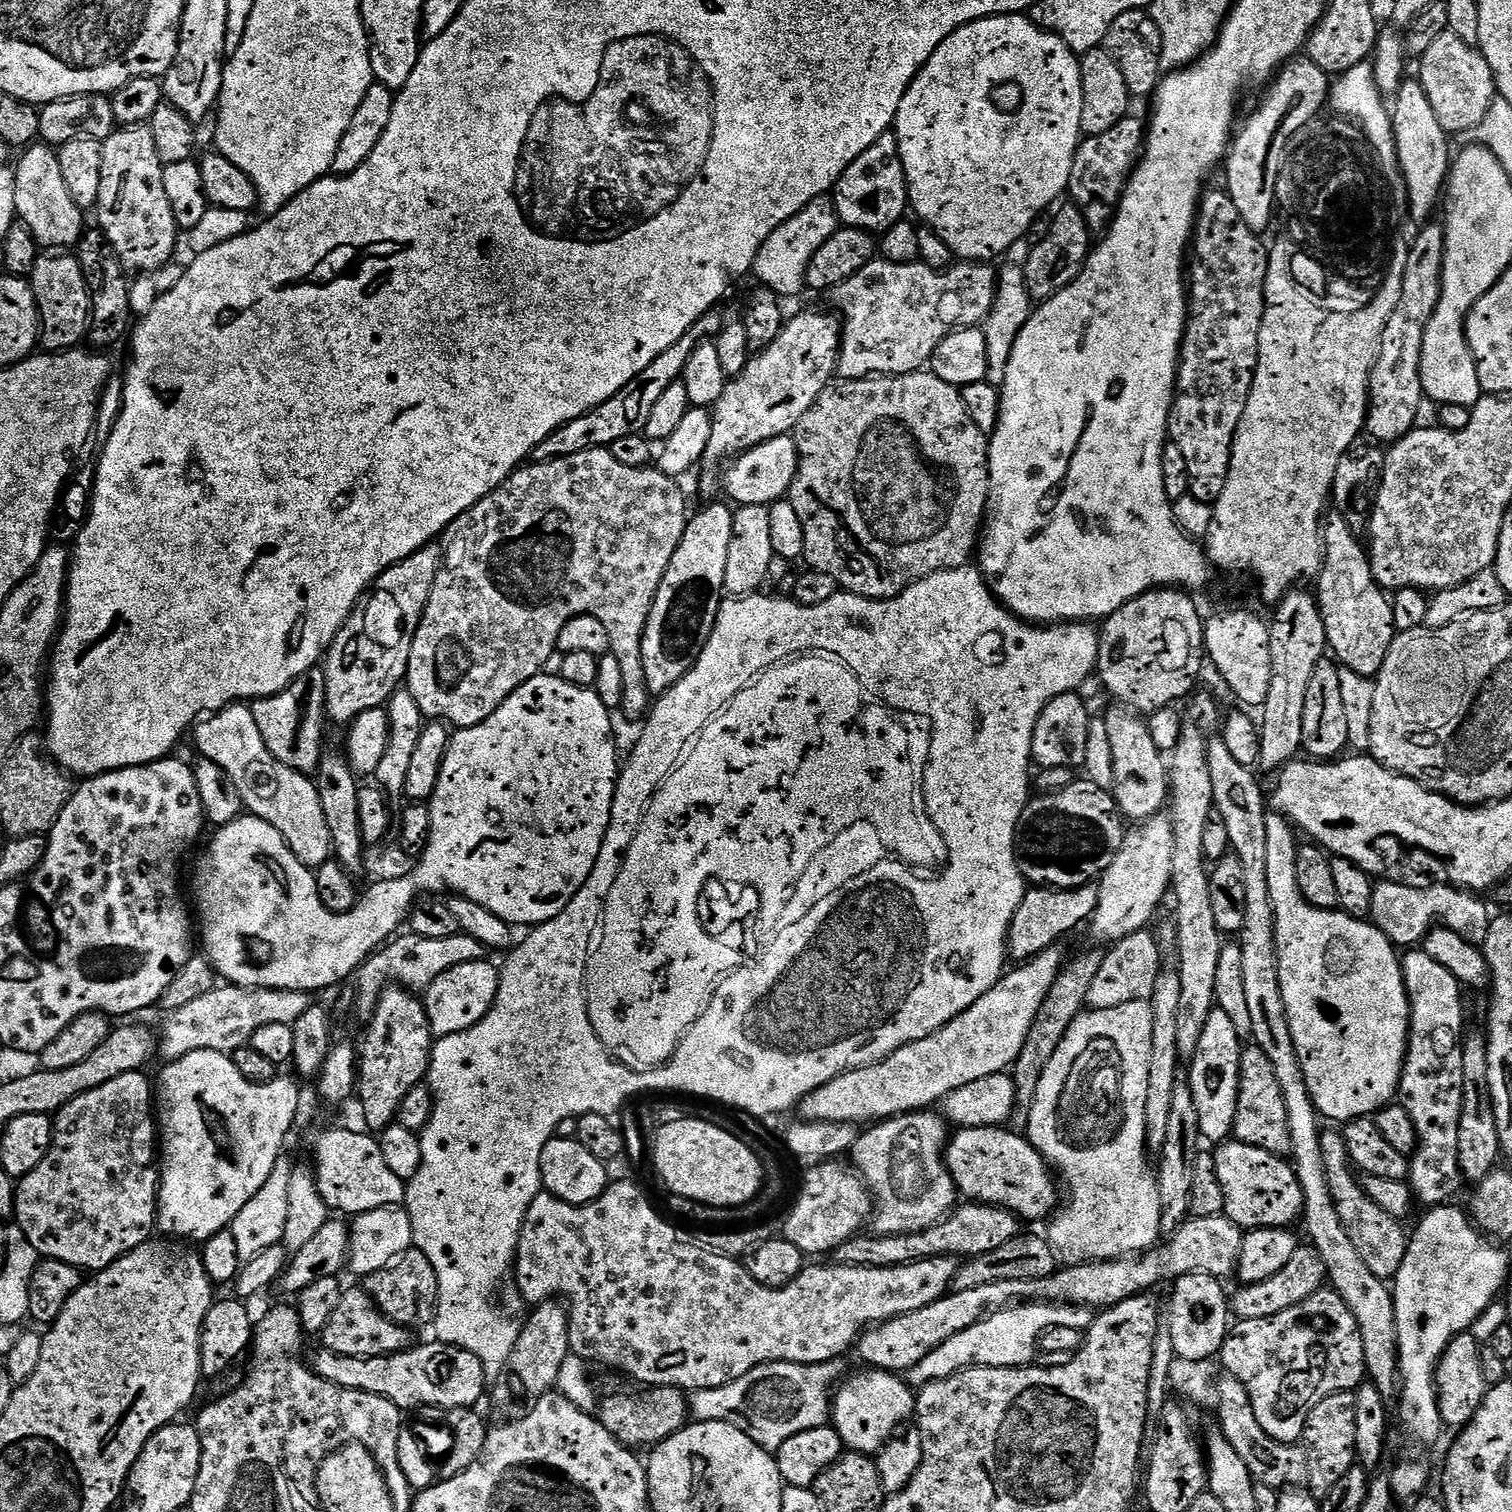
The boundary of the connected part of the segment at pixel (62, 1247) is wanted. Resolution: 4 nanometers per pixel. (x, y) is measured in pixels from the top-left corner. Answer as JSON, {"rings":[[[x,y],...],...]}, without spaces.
{"rings":[[[143,1071],[127,1072],[118,1078],[110,1078],[110,1082],[74,1098],[67,1106],[55,1113],[52,1125],[52,1145],[46,1158],[42,1158],[42,1162],[38,1162],[38,1166],[34,1166],[34,1170],[30,1170],[30,1174],[19,1177],[18,1183],[15,1185],[14,1220],[22,1230],[22,1234],[30,1242],[30,1246],[34,1246],[37,1257],[66,1262],[70,1266],[95,1274],[104,1268],[109,1268],[118,1258],[122,1258],[128,1252],[132,1252],[138,1246],[153,1239],[158,1228],[158,1201],[160,1198],[158,1120],[154,1115],[154,1084],[153,1081],[148,1081],[144,1075]]]}

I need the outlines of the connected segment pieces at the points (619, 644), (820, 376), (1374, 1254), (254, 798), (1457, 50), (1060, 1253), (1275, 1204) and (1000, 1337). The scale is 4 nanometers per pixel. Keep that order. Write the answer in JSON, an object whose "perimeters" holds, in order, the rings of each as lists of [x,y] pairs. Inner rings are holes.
{"perimeters":[[[[591,448],[582,450],[578,454],[547,460],[541,464],[532,462],[517,468],[507,480],[501,482],[490,494],[486,494],[486,498],[482,498],[477,504],[470,506],[470,510],[466,510],[458,519],[450,522],[442,533],[440,569],[434,578],[434,586],[430,590],[430,598],[426,602],[422,622],[414,634],[414,646],[410,650],[406,677],[406,691],[414,698],[418,710],[422,710],[425,718],[432,722],[443,722],[456,730],[473,728],[486,722],[486,718],[490,718],[490,714],[494,714],[494,710],[498,710],[498,706],[502,706],[502,702],[506,702],[506,698],[510,698],[510,694],[514,694],[518,686],[522,686],[530,678],[541,675],[547,669],[544,667],[547,666],[548,659],[551,658],[552,652],[557,651],[558,634],[562,634],[562,626],[566,626],[570,618],[593,616],[598,618],[598,622],[602,622],[602,626],[606,626],[606,631],[610,633],[611,655],[616,656],[618,666],[622,666],[624,679],[622,712],[632,720],[643,721],[654,704],[642,662],[642,642],[646,622],[650,618],[654,598],[662,586],[662,578],[670,566],[670,558],[674,558],[674,550],[678,550],[682,542],[682,534],[690,519],[688,504],[684,501],[684,492],[676,484],[679,483],[673,477],[667,476],[655,467],[622,466],[622,462],[618,462],[618,458],[614,458],[614,454],[608,448]]],[[[804,312],[801,316],[790,319],[783,325],[781,332],[768,349],[753,355],[748,361],[746,370],[738,377],[729,379],[724,387],[722,398],[711,409],[713,429],[710,442],[706,446],[702,461],[705,472],[700,476],[700,488],[706,495],[712,496],[716,491],[721,491],[722,480],[716,477],[715,468],[720,460],[731,461],[741,452],[748,452],[754,446],[766,442],[775,436],[791,433],[800,419],[814,406],[823,388],[827,388],[838,368],[838,357],[842,347],[842,324],[839,319],[827,316],[824,312]]],[[[1325,1131],[1320,1141],[1326,1178],[1330,1182],[1330,1194],[1334,1198],[1338,1218],[1342,1218],[1342,1226],[1346,1226],[1346,1234],[1350,1234],[1350,1242],[1354,1242],[1354,1250],[1362,1254],[1362,1262],[1370,1266],[1370,1270],[1378,1279],[1385,1282],[1391,1281],[1398,1274],[1402,1266],[1402,1258],[1408,1249],[1409,1237],[1406,1232],[1404,1236],[1403,1230],[1400,1229],[1403,1228],[1401,1221],[1386,1214],[1386,1210],[1378,1206],[1378,1202],[1368,1197],[1363,1183],[1358,1179],[1350,1163],[1346,1142],[1339,1131]]],[[[237,702],[224,708],[223,711],[209,715],[201,719],[195,725],[196,744],[200,747],[200,756],[205,760],[212,760],[230,778],[234,778],[234,786],[238,786],[238,794],[242,794],[245,809],[251,815],[264,820],[270,826],[274,826],[282,834],[282,838],[288,843],[288,849],[300,859],[307,868],[317,869],[325,864],[333,855],[332,835],[326,826],[326,818],[322,814],[322,802],[315,783],[305,773],[296,772],[290,766],[278,762],[274,754],[266,746],[262,738],[262,730],[258,730],[258,722],[254,722],[254,714],[247,703]]],[[[1452,31],[1443,32],[1438,39],[1430,46],[1430,50],[1426,50],[1426,54],[1419,57],[1420,73],[1418,79],[1424,88],[1426,98],[1430,102],[1430,110],[1434,110],[1434,118],[1438,118],[1442,130],[1449,134],[1463,134],[1472,127],[1478,126],[1486,117],[1487,111],[1493,100],[1497,99],[1496,83],[1492,77],[1490,66],[1486,62],[1486,58],[1476,48],[1471,48],[1458,38],[1457,34]]],[[[1148,1000],[1130,1001],[1126,1002],[1125,1005],[1120,1005],[1117,1008],[1112,1009],[1081,1011],[1080,1014],[1075,1016],[1072,1020],[1072,1024],[1069,1025],[1066,1030],[1066,1034],[1062,1038],[1058,1050],[1054,1050],[1054,1056],[1050,1058],[1048,1064],[1045,1066],[1042,1078],[1038,1082],[1038,1090],[1036,1091],[1036,1097],[1032,1103],[1030,1112],[1032,1117],[1028,1120],[1026,1135],[1028,1141],[1044,1155],[1045,1160],[1055,1165],[1058,1172],[1058,1167],[1060,1167],[1061,1173],[1059,1172],[1059,1175],[1062,1177],[1062,1180],[1062,1175],[1064,1175],[1064,1180],[1068,1183],[1068,1196],[1072,1201],[1069,1202],[1068,1208],[1061,1207],[1059,1211],[1055,1213],[1054,1219],[1047,1225],[1047,1227],[1049,1226],[1048,1232],[1046,1231],[1048,1243],[1052,1245],[1057,1257],[1059,1257],[1065,1265],[1090,1264],[1097,1260],[1131,1258],[1137,1254],[1143,1254],[1157,1247],[1158,1241],[1161,1239],[1161,1237],[1159,1238],[1159,1236],[1162,1236],[1162,1229],[1160,1227],[1160,1202],[1157,1173],[1154,1171],[1153,1165],[1148,1165],[1148,1156],[1150,1156],[1150,1152],[1146,1147],[1146,1096],[1147,1084],[1150,1082],[1151,1032],[1152,1006]],[[1100,1052],[1112,1052],[1112,1056],[1108,1056],[1108,1060],[1100,1060]],[[1068,1072],[1072,1072],[1072,1124],[1068,1124],[1068,1128],[1072,1128],[1072,1132],[1060,1132],[1060,1088],[1064,1089],[1064,1080],[1068,1080]]],[[[1224,1142],[1215,1149],[1218,1182],[1224,1187],[1224,1215],[1242,1230],[1288,1228],[1301,1219],[1304,1195],[1295,1167],[1285,1157],[1239,1142]]],[[[1036,1302],[1031,1306],[1007,1308],[985,1320],[980,1320],[970,1330],[962,1330],[962,1334],[954,1334],[946,1342],[932,1349],[932,1353],[922,1357],[911,1365],[911,1383],[923,1386],[932,1380],[945,1380],[963,1368],[983,1366],[985,1368],[1023,1368],[1031,1365],[1038,1356],[1040,1337],[1049,1328],[1070,1326],[1081,1330],[1087,1329],[1094,1319],[1093,1313],[1083,1306],[1045,1306]]]]}

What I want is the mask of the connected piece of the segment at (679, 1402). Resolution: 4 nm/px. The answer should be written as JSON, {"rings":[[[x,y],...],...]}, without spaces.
{"rings":[[[658,1388],[644,1390],[641,1396],[612,1396],[598,1408],[600,1425],[624,1447],[633,1450],[647,1449],[661,1444],[676,1432],[681,1432],[690,1420],[690,1400],[682,1388]]]}

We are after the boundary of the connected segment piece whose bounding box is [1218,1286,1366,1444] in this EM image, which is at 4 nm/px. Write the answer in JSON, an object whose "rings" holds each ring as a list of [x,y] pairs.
{"rings":[[[1328,1286],[1321,1288],[1298,1306],[1282,1310],[1282,1314],[1274,1314],[1261,1320],[1239,1321],[1225,1338],[1218,1360],[1219,1363],[1224,1363],[1223,1371],[1227,1375],[1238,1378],[1238,1382],[1246,1386],[1254,1418],[1258,1418],[1258,1426],[1262,1426],[1262,1430],[1266,1430],[1270,1438],[1283,1444],[1296,1444],[1303,1437],[1310,1412],[1323,1399],[1335,1392],[1359,1389],[1366,1380],[1362,1334],[1358,1330],[1358,1322],[1354,1314],[1350,1314],[1343,1298]]]}

